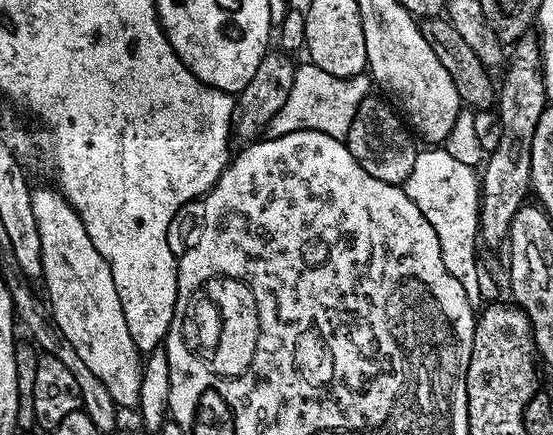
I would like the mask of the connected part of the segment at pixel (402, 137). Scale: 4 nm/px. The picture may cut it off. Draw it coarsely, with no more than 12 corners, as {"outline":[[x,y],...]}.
{"outline":[[382,96],[358,105],[345,138],[369,175],[401,187],[419,147]]}

